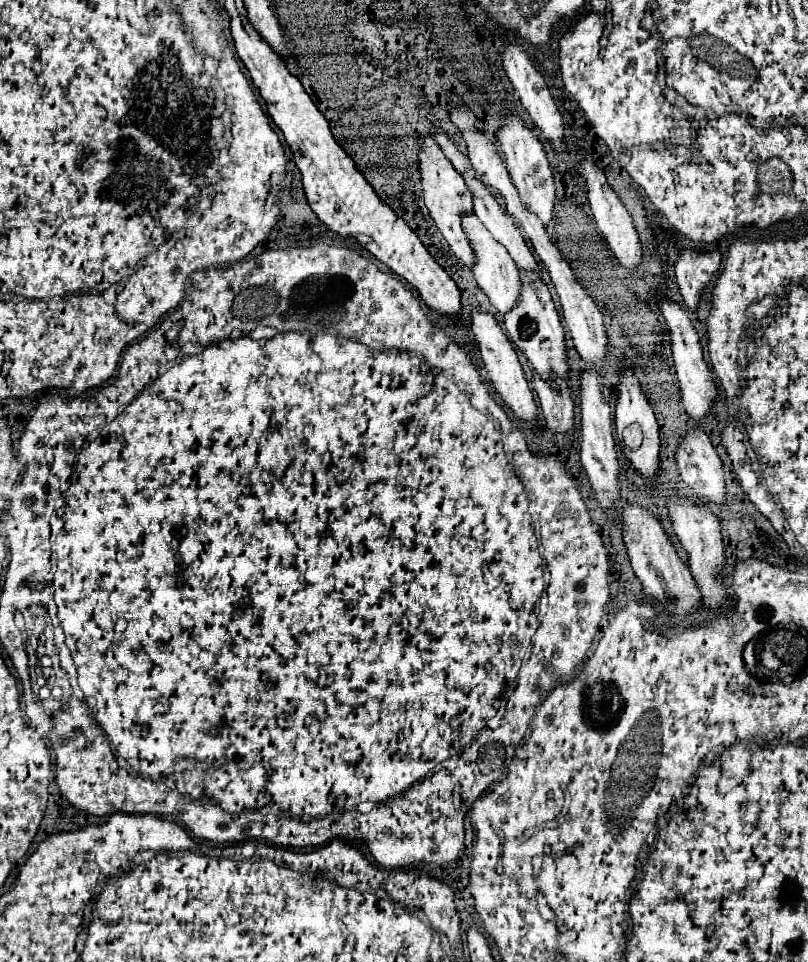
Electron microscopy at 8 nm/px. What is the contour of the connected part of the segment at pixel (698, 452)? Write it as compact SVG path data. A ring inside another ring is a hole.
M690 430L690 434L678 446L676 460L682 480L700 502L714 502L718 506L726 504L722 462L706 432Z

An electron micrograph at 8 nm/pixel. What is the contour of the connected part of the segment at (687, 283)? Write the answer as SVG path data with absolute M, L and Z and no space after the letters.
M684 250L676 262L676 280L684 298L684 304L690 312L698 312L702 290L712 282L714 274L720 268L718 252L690 252Z

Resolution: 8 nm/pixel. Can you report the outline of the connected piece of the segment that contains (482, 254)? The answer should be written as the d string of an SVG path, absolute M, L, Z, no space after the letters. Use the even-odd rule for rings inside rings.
M474 214L464 218L464 230L466 230L466 236L470 238L470 244L474 246L474 252L476 252L476 264L472 266L474 278L478 282L478 286L486 292L486 296L490 298L490 302L498 310L498 314L504 316L518 304L518 300L522 296L522 280L514 266L514 260L510 258L510 254L506 252L506 248L500 242L490 238L490 232L478 222L478 218Z

